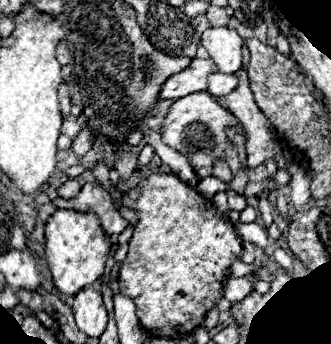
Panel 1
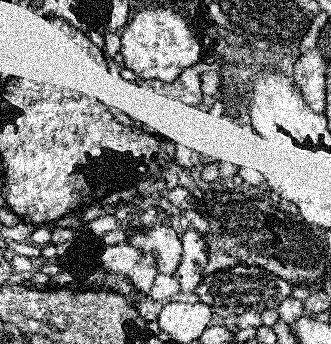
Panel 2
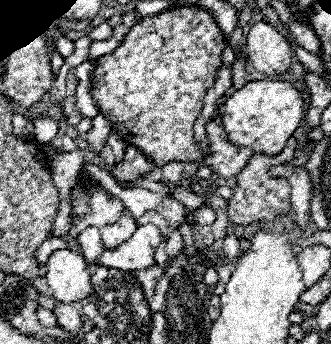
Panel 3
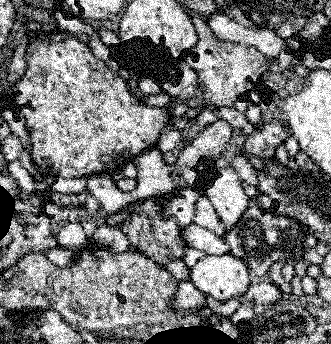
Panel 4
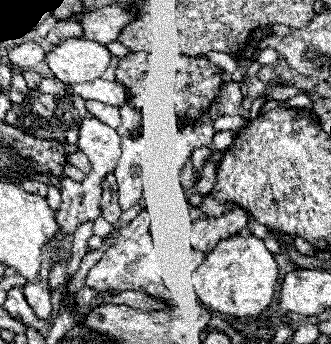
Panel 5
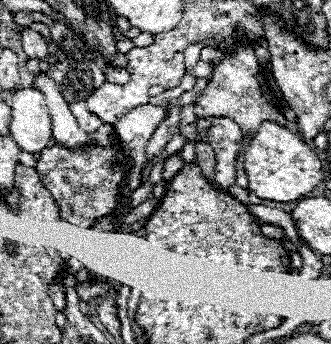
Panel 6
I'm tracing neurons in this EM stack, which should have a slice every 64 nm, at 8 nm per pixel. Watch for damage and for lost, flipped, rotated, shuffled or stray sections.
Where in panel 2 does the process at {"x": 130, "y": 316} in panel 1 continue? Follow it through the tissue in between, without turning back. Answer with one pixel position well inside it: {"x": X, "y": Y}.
{"x": 62, "y": 4}

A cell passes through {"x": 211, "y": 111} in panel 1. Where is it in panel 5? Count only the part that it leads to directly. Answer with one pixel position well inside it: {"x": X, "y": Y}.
{"x": 110, "y": 115}

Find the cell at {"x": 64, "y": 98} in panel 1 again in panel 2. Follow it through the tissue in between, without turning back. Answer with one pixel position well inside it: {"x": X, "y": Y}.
{"x": 250, "y": 174}

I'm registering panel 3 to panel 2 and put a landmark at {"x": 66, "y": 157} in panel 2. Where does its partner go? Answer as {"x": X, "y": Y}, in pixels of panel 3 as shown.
{"x": 149, "y": 95}

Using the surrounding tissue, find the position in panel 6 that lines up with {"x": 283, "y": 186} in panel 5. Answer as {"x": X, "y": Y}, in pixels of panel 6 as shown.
{"x": 212, "y": 244}

